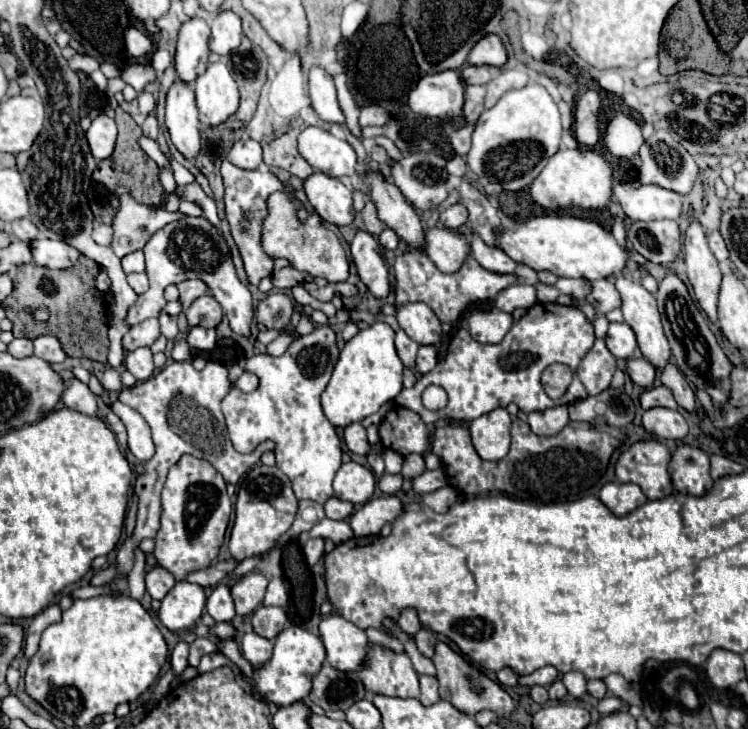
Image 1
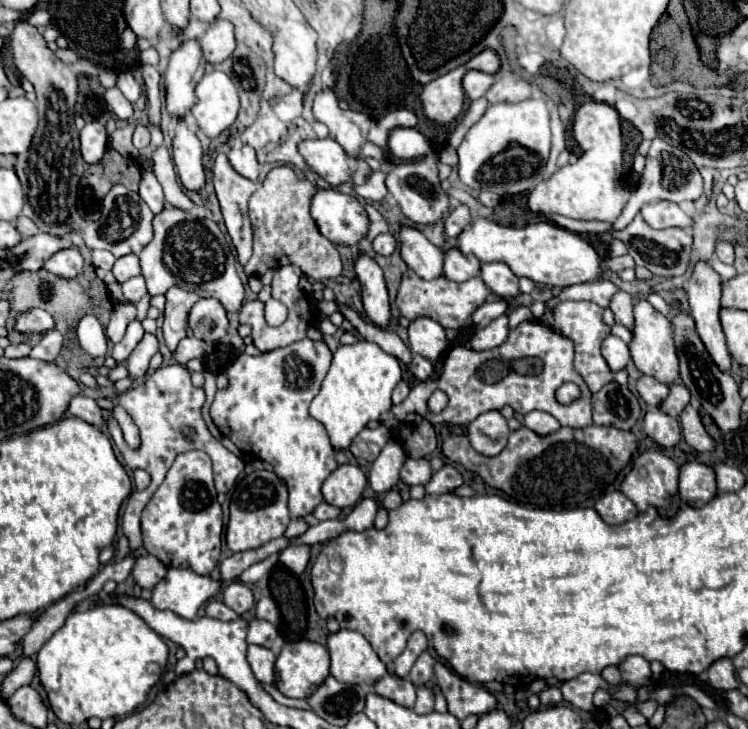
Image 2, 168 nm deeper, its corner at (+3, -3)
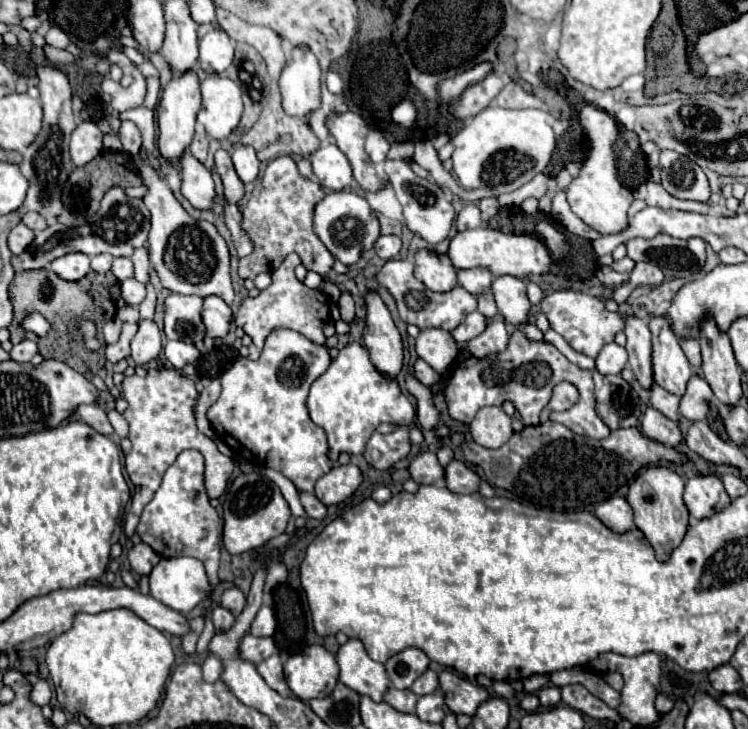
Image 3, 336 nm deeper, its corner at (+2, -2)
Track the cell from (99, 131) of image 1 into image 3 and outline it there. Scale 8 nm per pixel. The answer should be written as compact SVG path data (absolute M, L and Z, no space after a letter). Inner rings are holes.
M82 121L70 137L70 157L74 165L90 163L102 151L102 131L92 121Z

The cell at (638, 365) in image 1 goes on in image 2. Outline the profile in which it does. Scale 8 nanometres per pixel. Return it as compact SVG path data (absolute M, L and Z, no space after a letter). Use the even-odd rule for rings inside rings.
M641 376L635 382L635 388L639 392L639 396L649 404L649 406L659 406L659 402L669 394L669 386L661 384L659 380L655 380L653 376Z

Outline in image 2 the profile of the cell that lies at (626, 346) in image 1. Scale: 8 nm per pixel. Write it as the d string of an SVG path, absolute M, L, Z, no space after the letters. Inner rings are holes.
M609 334L609 336L603 340L601 354L603 354L603 358L607 360L607 364L609 364L609 368L611 368L613 372L623 370L623 368L627 366L627 362L631 360L629 346L627 346L621 338L617 338L617 336L613 336L613 334Z

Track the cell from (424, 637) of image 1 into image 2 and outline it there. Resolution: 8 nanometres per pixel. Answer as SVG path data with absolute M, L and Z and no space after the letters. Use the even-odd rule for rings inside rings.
M425 650L425 652L417 658L417 662L413 664L413 668L411 668L411 672L409 672L409 678L413 680L413 684L417 684L417 686L427 684L427 682L433 678L433 664L435 664L433 656Z

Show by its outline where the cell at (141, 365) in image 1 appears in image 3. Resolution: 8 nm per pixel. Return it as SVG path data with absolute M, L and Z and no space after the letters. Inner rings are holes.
M140 319L138 333L132 339L132 359L136 365L146 365L158 359L162 351L162 333L152 319Z

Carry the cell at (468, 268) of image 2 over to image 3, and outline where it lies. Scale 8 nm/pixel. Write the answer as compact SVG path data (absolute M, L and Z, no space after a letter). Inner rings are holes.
M466 269L466 271L458 271L458 283L472 295L482 295L484 291L488 291L492 287L494 277L490 275L490 271L486 269Z

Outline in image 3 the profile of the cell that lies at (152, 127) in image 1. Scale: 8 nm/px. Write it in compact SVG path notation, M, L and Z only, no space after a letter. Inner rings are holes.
M122 121L120 131L118 131L118 137L120 137L120 141L122 141L126 153L136 155L136 153L140 151L140 147L142 147L142 137L140 137L138 127L134 127L134 123Z

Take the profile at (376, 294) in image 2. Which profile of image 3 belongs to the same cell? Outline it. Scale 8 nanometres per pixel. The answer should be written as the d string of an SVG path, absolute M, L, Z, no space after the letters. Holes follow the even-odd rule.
M368 293L366 299L366 329L364 329L364 347L370 353L370 361L374 367L388 379L396 379L404 353L402 353L402 337L376 293Z

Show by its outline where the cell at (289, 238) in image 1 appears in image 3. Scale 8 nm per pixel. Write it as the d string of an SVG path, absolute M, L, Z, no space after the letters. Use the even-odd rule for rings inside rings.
M288 155L276 157L268 163L260 183L254 187L246 207L242 209L242 229L254 243L254 251L248 257L242 257L238 263L238 275L242 279L256 279L258 273L272 273L280 267L288 253L298 253L302 265L308 271L316 271L318 275L326 275L334 257L322 241L312 231L312 215L318 201L324 199L324 191L316 179L306 179L298 173L296 161Z

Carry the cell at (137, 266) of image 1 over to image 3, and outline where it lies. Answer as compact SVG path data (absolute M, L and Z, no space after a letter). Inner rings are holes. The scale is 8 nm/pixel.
M118 257L112 263L112 273L116 275L118 281L124 281L128 277L134 277L134 265L132 265L132 261L128 257Z

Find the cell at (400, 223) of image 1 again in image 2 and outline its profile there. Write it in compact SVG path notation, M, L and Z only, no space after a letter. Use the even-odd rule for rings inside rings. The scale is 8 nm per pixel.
M401 226L401 258L405 264L425 280L433 280L443 274L443 250L431 244L423 232L413 226Z

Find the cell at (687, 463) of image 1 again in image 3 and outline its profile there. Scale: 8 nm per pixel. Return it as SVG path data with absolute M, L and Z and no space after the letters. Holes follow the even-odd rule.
M716 475L692 477L684 489L684 503L694 519L706 519L730 505L730 497Z

